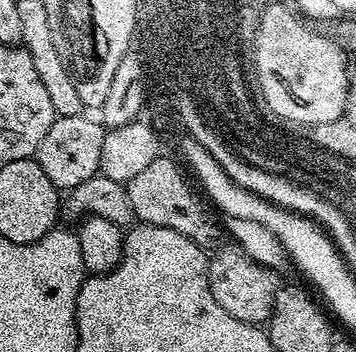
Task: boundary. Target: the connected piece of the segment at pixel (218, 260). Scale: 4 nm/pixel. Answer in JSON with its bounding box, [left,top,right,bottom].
[206,246,280,325]

